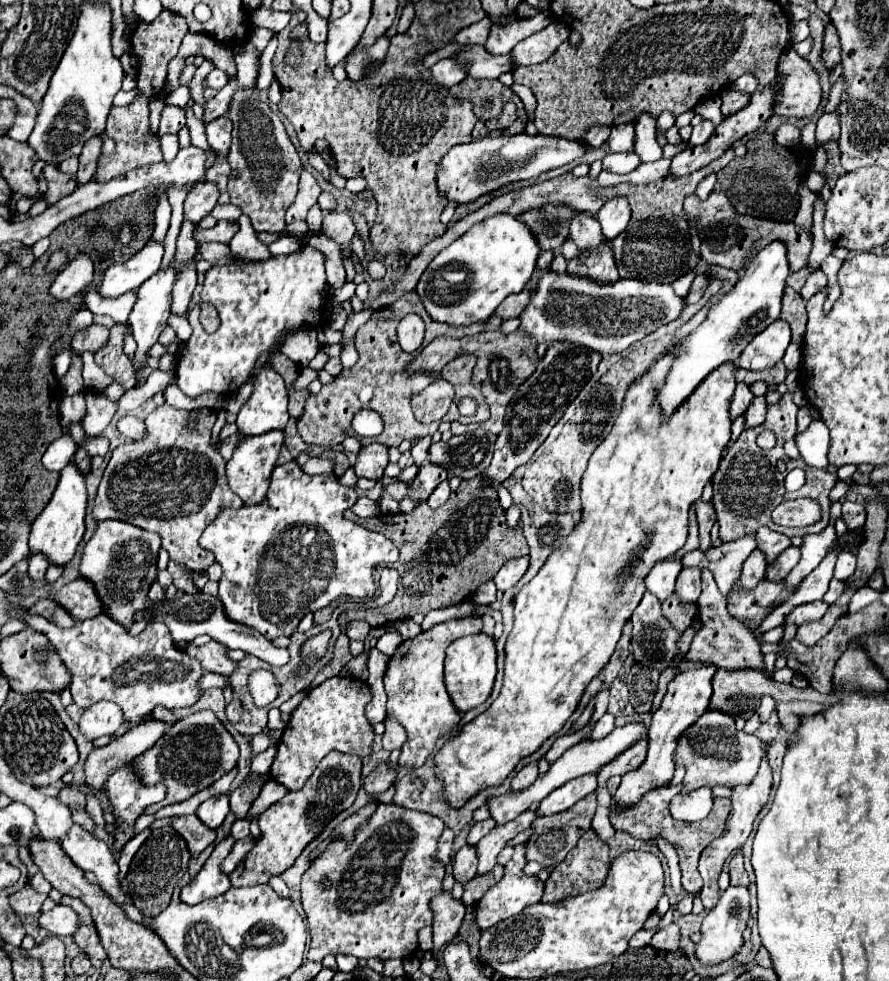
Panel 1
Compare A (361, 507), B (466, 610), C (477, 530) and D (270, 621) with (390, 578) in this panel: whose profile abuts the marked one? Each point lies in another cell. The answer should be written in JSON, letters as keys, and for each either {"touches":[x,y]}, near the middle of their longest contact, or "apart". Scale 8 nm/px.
{"A":"apart","B":"apart","C":{"touches":[396,590]},"D":{"touches":[383,564]}}

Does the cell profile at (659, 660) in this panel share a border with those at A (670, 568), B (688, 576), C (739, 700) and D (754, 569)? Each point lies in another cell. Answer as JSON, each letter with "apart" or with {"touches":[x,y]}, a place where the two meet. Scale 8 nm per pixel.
{"A":{"touches":[654,595]},"B":"apart","C":"apart","D":"apart"}

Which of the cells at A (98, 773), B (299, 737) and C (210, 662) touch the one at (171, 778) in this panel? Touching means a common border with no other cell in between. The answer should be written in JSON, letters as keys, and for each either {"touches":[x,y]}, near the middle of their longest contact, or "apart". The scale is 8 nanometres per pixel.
{"A":{"touches":[152,745]},"B":"apart","C":"apart"}

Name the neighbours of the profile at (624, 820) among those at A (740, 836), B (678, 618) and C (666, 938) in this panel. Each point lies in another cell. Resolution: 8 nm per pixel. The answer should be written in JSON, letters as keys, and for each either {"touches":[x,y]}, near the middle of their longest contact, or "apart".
{"A":{"touches":[710,842]},"B":"apart","C":"apart"}

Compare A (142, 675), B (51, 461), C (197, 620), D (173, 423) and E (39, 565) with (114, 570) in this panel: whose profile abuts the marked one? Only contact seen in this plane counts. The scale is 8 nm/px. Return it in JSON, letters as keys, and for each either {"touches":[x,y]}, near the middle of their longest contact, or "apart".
{"A":{"touches":[114,619]},"B":"apart","C":{"touches":[140,610]},"D":{"touches":[135,525]},"E":"apart"}

